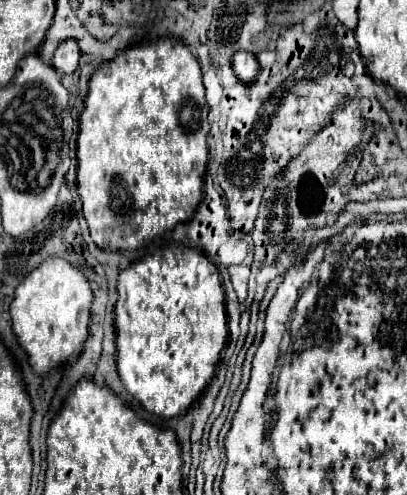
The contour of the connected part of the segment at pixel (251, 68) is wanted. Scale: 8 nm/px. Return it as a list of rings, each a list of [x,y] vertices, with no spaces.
[[[237,52],[237,54],[231,58],[231,66],[233,66],[235,76],[237,76],[241,82],[251,82],[251,80],[255,80],[255,76],[257,76],[257,72],[259,72],[257,58],[255,58],[251,52]]]

